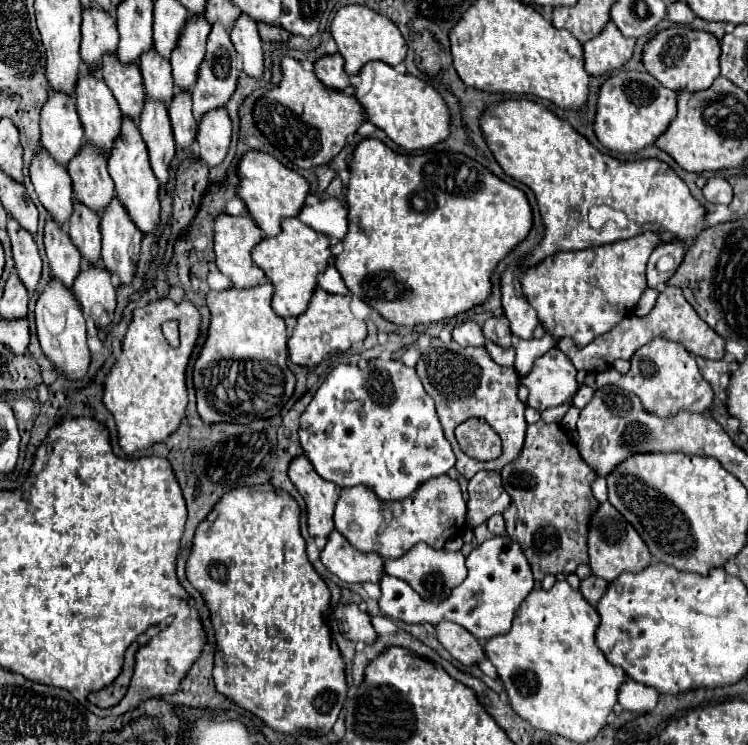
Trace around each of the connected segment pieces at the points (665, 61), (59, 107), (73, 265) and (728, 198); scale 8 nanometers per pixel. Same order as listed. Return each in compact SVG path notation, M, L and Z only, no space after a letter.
M672 26L668 30L658 32L644 48L642 54L644 68L666 88L684 90L684 92L700 92L712 86L712 82L720 76L720 42L716 36L708 32L690 30L688 26Z
M52 92L42 110L40 120L42 146L64 168L80 152L84 142L82 122L76 112L76 104L62 92Z
M50 218L44 226L44 246L46 246L52 278L60 280L66 288L72 288L76 276L80 274L82 256L78 254L76 246L68 238L68 232L56 226L56 222L52 222Z
M710 178L704 186L704 196L708 202L714 204L730 204L732 202L732 186L724 178Z

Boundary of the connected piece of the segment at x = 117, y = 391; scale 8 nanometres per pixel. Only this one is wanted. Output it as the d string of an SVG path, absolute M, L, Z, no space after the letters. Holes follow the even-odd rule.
M162 298L134 310L134 318L122 342L122 356L108 374L104 390L104 404L114 414L120 446L126 454L140 452L166 440L186 418L186 368L200 336L200 324L202 316L190 300L176 304L170 298ZM166 320L180 322L178 348L172 348L162 334L162 324Z

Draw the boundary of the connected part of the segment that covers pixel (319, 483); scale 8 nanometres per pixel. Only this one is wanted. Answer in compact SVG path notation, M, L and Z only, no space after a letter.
M306 456L292 460L288 476L306 500L310 536L326 538L334 530L332 514L336 508L336 498L340 496L338 486L320 478Z

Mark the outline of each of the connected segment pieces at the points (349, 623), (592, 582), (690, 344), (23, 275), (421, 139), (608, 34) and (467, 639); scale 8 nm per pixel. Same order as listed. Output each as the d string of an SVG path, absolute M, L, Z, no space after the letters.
M342 604L338 610L334 610L334 616L340 620L340 630L348 640L364 644L374 644L378 640L370 614L362 612L356 604Z
M594 576L582 580L582 584L580 584L582 596L584 596L592 606L596 606L596 604L600 602L600 598L606 594L606 590L608 590L608 582L604 582L602 578L594 578Z
M666 286L664 292L660 292L658 302L654 306L654 310L646 316L628 316L624 318L624 322L620 322L618 326L614 326L610 332L606 332L604 336L598 336L594 342L590 342L586 348L576 348L572 340L564 338L560 340L558 348L574 360L576 370L584 370L584 372L602 372L608 366L612 366L616 360L630 360L632 354L636 350L640 350L640 346L646 346L648 342L662 338L662 340L670 340L670 342L678 342L682 344L688 352L692 352L694 356L702 356L706 360L722 360L724 358L724 344L726 340L720 338L698 314L696 310L684 300L680 288L676 286Z
M8 218L8 236L12 240L12 254L14 254L14 262L16 262L16 274L24 282L26 290L34 292L38 288L40 270L42 270L42 260L40 260L36 242L12 218Z
M368 62L360 70L360 84L356 84L356 98L364 106L368 120L382 128L398 146L406 150L430 148L444 142L452 134L450 110L444 98L412 74L400 74L384 62Z
M610 22L598 38L592 38L584 44L584 60L590 76L610 74L622 68L634 54L636 40L626 38L620 30Z
M440 622L436 626L438 640L442 646L464 666L474 666L480 660L486 658L484 646L478 642L476 636L472 636L468 630L454 622Z

